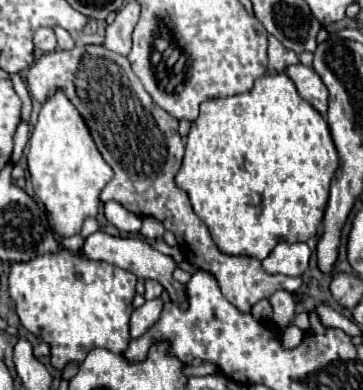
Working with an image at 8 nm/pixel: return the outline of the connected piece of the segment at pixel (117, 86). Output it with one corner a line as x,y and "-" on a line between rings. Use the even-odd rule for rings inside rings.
81,45
69,51
57,49
41,55
29,67
27,85
29,93
39,103
45,103
55,91
63,91
85,119
99,153
115,173
113,179
103,187
101,201
117,201
139,217
153,215
157,221
161,221
163,227
173,231
177,237
183,257
191,265
213,273
223,297
237,309
247,313
257,301
279,289
293,293
301,287
301,277
269,275
261,267
259,259
229,257
217,249
207,225
195,215
187,193
179,189
173,179
181,167
185,149
183,139
177,133
179,121
169,117
169,113
165,113
149,97
149,93
145,93
141,81
137,81
135,73
131,71
127,57
113,53
103,45

